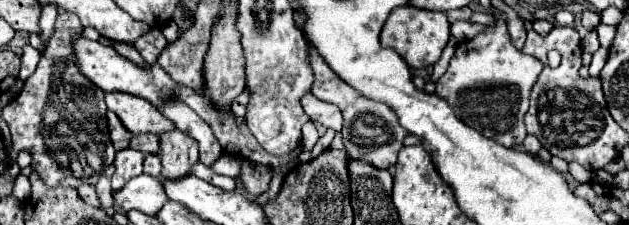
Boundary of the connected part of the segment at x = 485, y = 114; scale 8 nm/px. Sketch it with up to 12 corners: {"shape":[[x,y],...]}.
{"shape":[[507,22],[457,46],[435,94],[511,148],[543,64]]}

